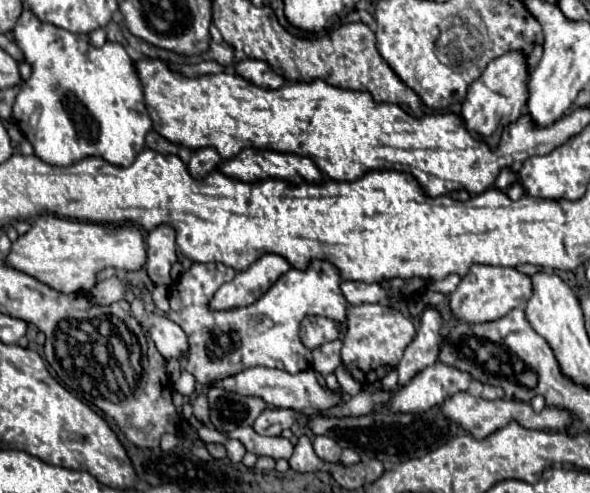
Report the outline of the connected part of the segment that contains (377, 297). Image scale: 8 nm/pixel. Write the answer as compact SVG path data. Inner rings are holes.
M345 280L341 284L341 290L351 306L359 306L365 302L387 302L387 288L383 282L367 284L367 282L353 282Z

